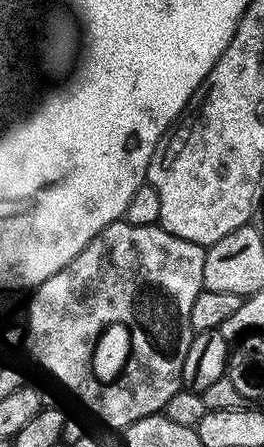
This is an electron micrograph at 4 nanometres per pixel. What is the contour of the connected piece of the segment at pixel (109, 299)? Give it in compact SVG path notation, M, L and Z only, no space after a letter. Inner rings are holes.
M121 218L103 228L70 263L58 270L58 274L39 284L31 293L32 301L28 304L28 312L26 311L26 349L28 348L33 366L40 371L40 384L44 387L45 394L57 396L64 404L77 404L82 411L97 416L102 423L120 428L119 430L126 430L131 424L147 416L163 413L166 402L170 402L170 398L174 398L174 394L182 387L186 354L194 335L190 326L190 309L194 307L194 298L198 298L204 288L204 253L205 249L201 245L186 242L186 238L174 238L174 234L170 234L159 224L134 226Z

